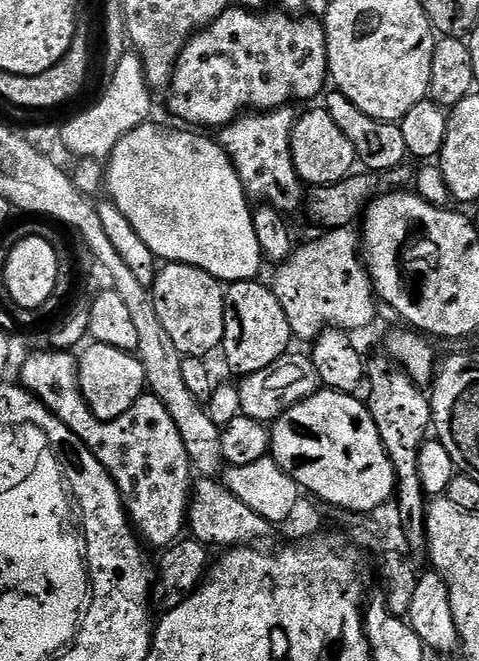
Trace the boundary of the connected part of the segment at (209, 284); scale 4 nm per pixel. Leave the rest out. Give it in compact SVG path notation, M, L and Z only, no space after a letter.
M165 263L150 286L154 310L168 337L183 357L211 357L211 352L221 347L226 334L225 285L210 273L189 264Z

